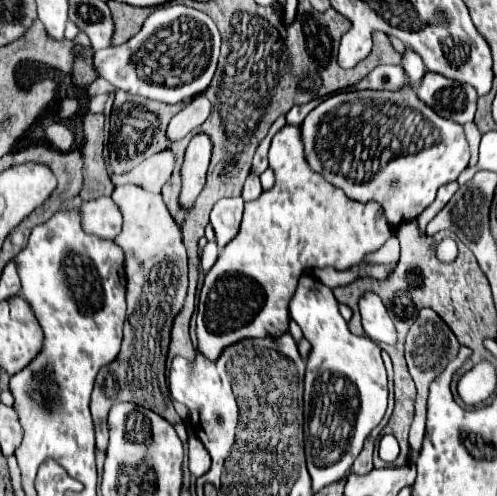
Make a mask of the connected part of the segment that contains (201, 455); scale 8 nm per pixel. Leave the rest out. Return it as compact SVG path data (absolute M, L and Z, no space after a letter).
M198 438L188 440L188 458L190 458L192 476L198 478L210 470L210 454Z

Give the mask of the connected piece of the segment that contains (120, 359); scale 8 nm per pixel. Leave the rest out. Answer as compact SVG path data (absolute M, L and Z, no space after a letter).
M118 186L112 192L112 200L122 212L124 224L122 232L114 238L114 242L124 252L124 266L126 266L126 300L128 300L128 312L126 312L126 324L124 324L124 340L122 350L110 364L100 370L100 380L104 376L104 384L100 384L92 392L90 400L90 412L96 428L96 446L106 452L108 446L108 428L106 418L108 410L116 402L132 402L142 408L154 410L162 418L166 418L180 440L186 444L186 426L182 418L176 414L166 376L164 376L164 364L168 356L168 344L170 344L170 328L174 322L174 316L180 312L188 288L188 258L186 248L182 246L180 238L180 226L170 218L162 196L150 194L142 190L140 186Z

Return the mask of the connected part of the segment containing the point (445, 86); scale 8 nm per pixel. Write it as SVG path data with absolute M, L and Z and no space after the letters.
M426 72L422 82L416 86L416 94L426 102L438 116L456 124L474 120L478 94L472 86L458 84L442 74Z

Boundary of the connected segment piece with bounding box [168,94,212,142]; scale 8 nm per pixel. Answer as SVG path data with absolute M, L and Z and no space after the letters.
M198 94L184 110L180 110L168 126L168 138L172 142L182 140L188 132L192 132L194 128L198 128L208 116L210 116L212 104L204 94Z

